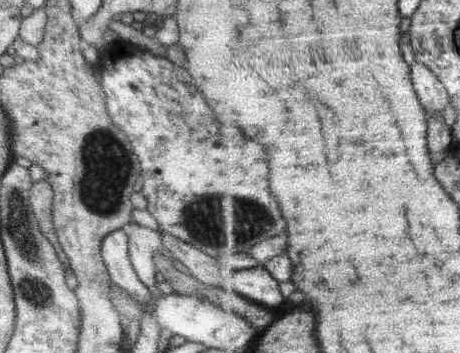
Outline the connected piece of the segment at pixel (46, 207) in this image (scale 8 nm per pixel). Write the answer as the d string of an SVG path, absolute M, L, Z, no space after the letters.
M47 180L33 182L29 189L29 206L39 225L39 230L49 240L51 246L58 249L57 236L52 229L51 204L53 193Z

